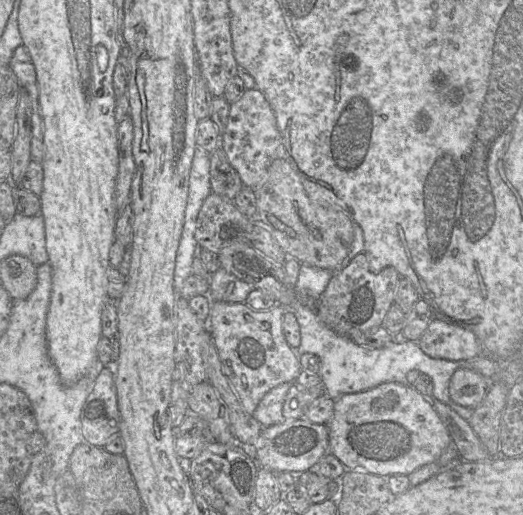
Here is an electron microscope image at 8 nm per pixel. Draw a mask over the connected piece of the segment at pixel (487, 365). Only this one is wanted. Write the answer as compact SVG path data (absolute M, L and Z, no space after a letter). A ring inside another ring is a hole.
M295 301L289 309L295 314L300 327L301 343L295 349L296 353L299 357L305 353L312 353L319 357L322 384L326 394L334 400L344 394L369 390L385 382L407 385L409 384L407 373L411 370L417 370L431 378L433 399L450 406L468 421L472 416L473 409L455 403L449 396L449 383L453 373L457 369L468 368L490 378L499 370L499 361L492 357L479 355L472 359L460 361L435 359L425 354L418 342L402 340L398 336L395 336L394 340L383 348L367 348L356 344L350 337L337 335L320 321L315 309L310 309L301 301Z

